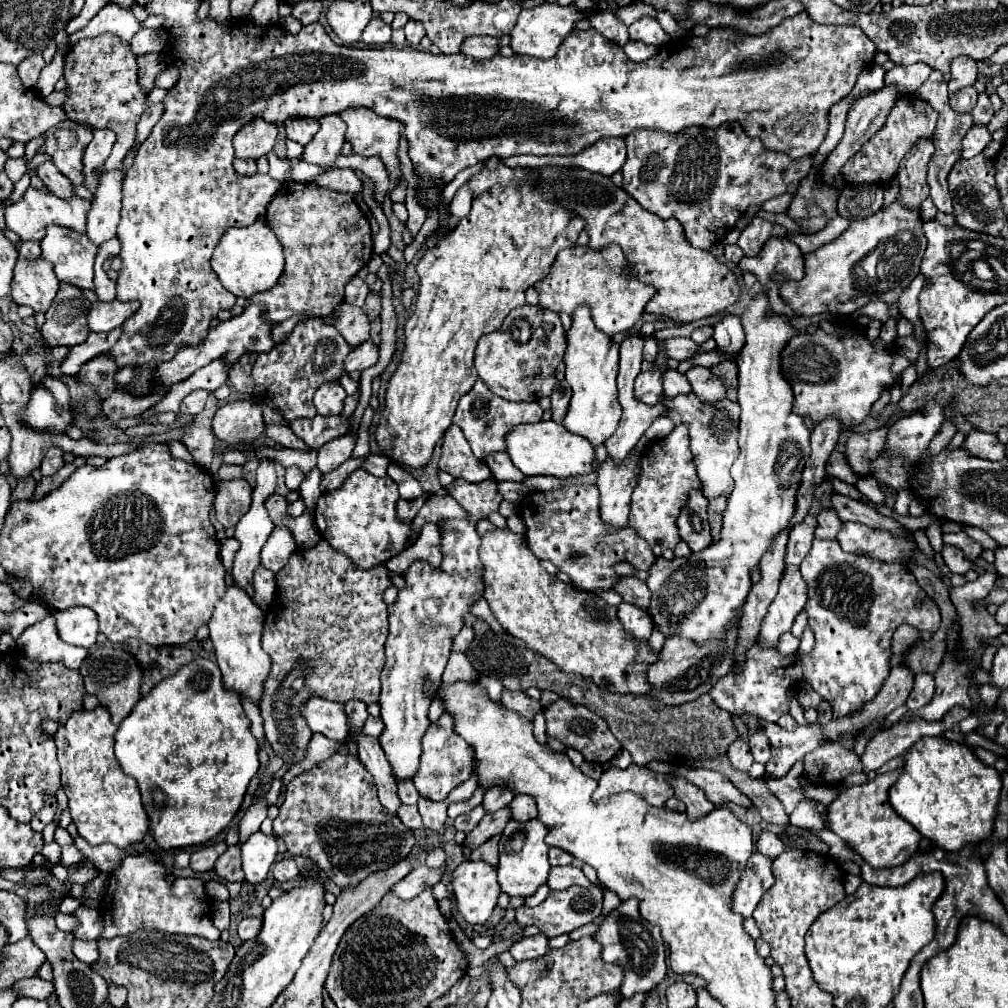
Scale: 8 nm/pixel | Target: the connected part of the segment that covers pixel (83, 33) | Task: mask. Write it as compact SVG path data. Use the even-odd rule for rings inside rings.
M108 3L102 11L96 13L96 17L84 29L72 33L68 37L68 41L70 41L70 45L76 45L80 39L98 37L102 33L112 33L120 41L130 43L138 31L140 31L140 23L136 21L136 17L128 9L122 9L114 3Z

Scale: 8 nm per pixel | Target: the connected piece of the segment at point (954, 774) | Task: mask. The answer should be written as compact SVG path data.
M924 737L906 755L902 777L890 787L890 805L900 817L918 829L918 833L944 851L960 851L964 845L978 845L982 837L990 837L998 815L998 801L1002 791L1000 773L984 765L968 745L946 741L944 737Z

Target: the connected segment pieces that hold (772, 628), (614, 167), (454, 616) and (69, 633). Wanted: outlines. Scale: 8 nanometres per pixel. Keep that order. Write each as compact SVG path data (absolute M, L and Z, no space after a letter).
M786 567L778 595L768 607L768 613L762 621L760 629L760 647L762 649L772 649L778 645L778 637L786 631L790 631L794 617L802 611L808 599L808 589L806 581L800 573L800 567Z
M606 137L592 145L590 149L584 149L582 153L575 156L534 156L515 155L502 159L508 167L543 167L548 165L556 166L577 166L588 169L592 173L602 175L614 175L622 169L626 161L626 143L622 137Z
M492 477L480 483L454 479L446 491L460 503L468 517L446 519L444 527L440 529L444 555L442 565L432 567L426 561L414 561L402 573L406 587L398 591L396 601L388 605L390 633L386 641L386 665L380 675L382 693L378 703L382 707L382 721L386 725L384 733L380 735L380 745L396 779L412 777L420 763L420 741L430 727L428 707L432 701L424 693L424 679L430 679L434 685L438 685L452 649L452 639L464 627L464 615L470 613L472 603L484 593L482 563L478 557L480 535L476 533L476 523L480 519L488 519L490 513L496 513L502 503L502 495Z
M70 607L66 611L54 611L60 637L78 647L92 647L98 635L98 617L88 607Z

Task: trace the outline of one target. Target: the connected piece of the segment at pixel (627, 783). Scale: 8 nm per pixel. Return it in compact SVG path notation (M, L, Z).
M632 763L626 769L610 767L608 771L604 771L600 777L600 785L594 791L594 801L600 801L602 797L622 791L632 791L642 795L646 803L652 807L662 807L666 799L674 795L674 789L666 781L666 775L654 773L648 767L638 767Z

